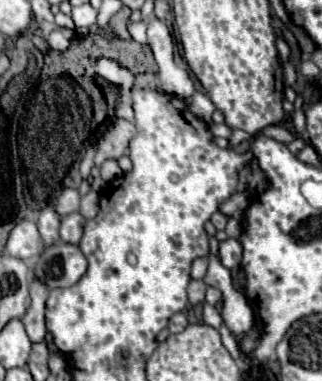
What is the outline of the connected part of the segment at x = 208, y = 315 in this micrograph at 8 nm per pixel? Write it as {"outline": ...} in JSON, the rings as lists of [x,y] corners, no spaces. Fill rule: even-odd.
{"outline":[[[204,303],[202,319],[204,319],[206,325],[210,325],[210,327],[214,327],[214,329],[220,329],[220,325],[222,325],[222,317],[220,317],[218,309],[216,309],[214,305],[208,305],[208,303]]]}

